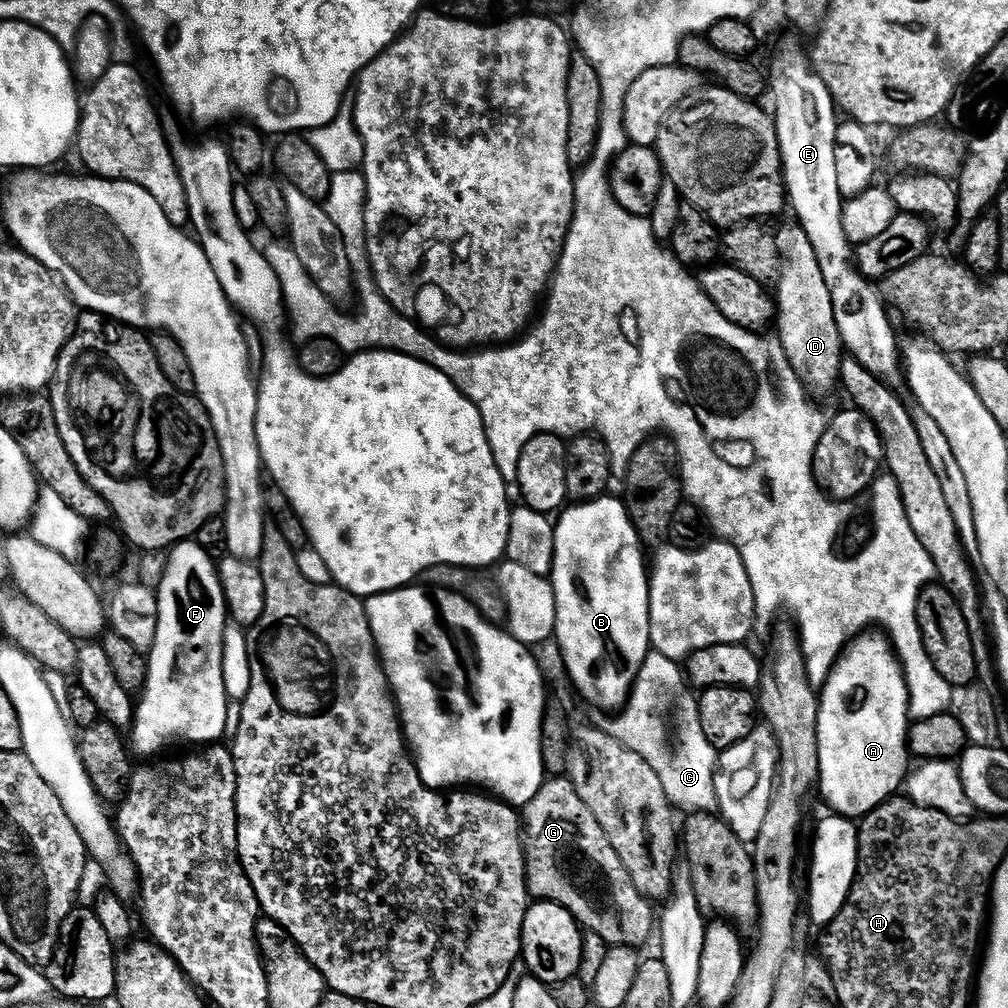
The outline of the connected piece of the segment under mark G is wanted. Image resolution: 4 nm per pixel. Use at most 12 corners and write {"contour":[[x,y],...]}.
{"contour":[[571,779],[526,806],[528,894],[609,946],[654,936],[647,896]]}

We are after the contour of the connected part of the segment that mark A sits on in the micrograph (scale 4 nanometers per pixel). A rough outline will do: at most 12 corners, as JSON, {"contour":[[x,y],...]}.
{"contour":[[860,640],[819,693],[818,789],[863,818],[910,775],[908,677]]}

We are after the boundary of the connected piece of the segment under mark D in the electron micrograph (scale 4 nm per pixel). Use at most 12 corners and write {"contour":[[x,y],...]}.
{"contour":[[806,232],[774,234],[776,327],[805,395],[828,399],[844,345]]}

